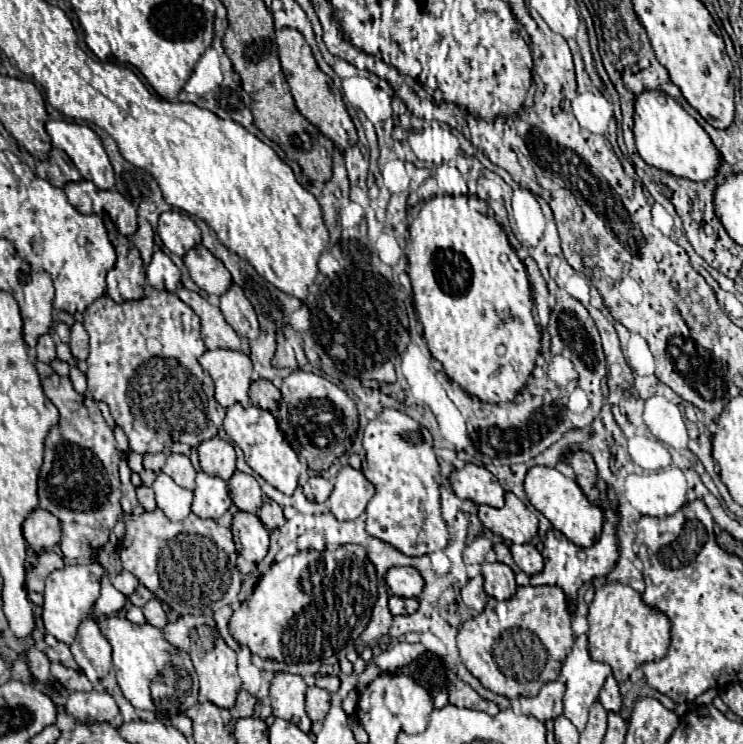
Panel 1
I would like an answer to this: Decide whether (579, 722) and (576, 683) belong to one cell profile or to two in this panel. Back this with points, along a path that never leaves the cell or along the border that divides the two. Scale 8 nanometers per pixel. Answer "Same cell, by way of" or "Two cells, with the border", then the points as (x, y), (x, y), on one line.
Same cell, by way of (573, 703)

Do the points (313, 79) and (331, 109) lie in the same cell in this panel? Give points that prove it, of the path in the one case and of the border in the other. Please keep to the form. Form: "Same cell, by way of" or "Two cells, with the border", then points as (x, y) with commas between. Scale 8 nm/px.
Same cell, by way of (320, 94)

